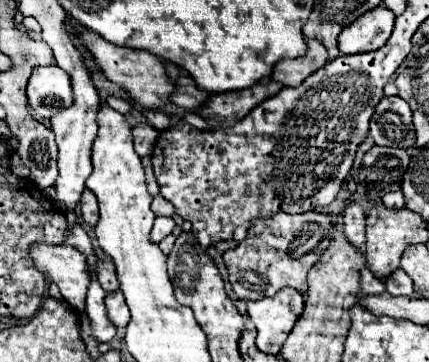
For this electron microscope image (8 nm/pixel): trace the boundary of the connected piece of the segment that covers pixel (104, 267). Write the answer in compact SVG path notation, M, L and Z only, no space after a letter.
M104 258L98 262L98 280L106 292L118 290L118 278L116 278L116 266L110 258Z

